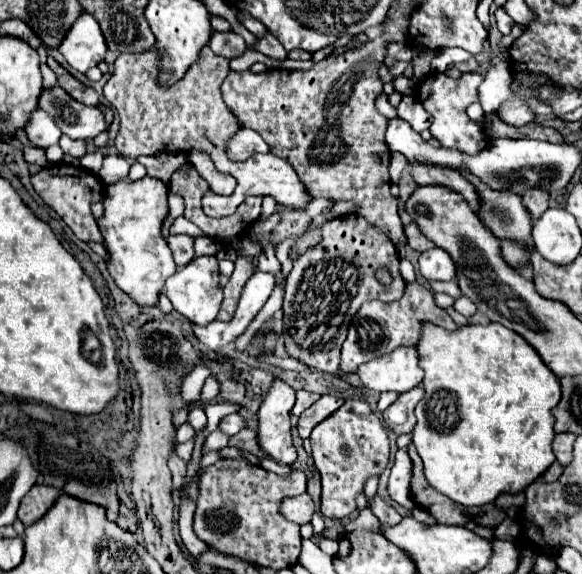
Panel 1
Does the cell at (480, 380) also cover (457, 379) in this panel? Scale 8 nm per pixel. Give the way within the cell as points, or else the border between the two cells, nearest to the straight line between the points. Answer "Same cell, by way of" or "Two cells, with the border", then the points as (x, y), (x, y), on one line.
Same cell, by way of (469, 380)

